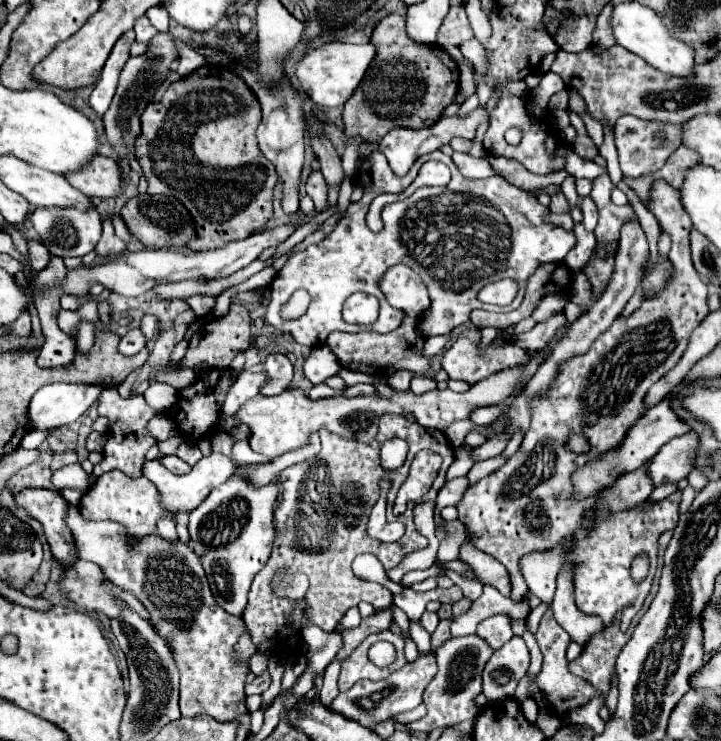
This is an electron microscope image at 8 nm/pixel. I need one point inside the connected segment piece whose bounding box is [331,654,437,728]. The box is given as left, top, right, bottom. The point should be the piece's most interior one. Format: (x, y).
(367, 703)

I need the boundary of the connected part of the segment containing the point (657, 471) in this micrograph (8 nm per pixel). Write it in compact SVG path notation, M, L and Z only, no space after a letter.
M695 430L669 440L649 462L649 476L655 486L663 482L679 482L681 478L685 478L695 466L697 450L699 436Z

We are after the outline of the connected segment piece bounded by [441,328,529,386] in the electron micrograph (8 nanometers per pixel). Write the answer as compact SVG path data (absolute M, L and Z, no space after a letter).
M467 328L459 334L459 338L451 344L449 350L445 350L443 358L441 358L441 366L445 368L445 372L449 374L451 380L463 380L469 386L473 386L475 382L501 372L505 368L523 367L529 361L528 352L521 350L515 342L505 342L505 344L487 344L485 348L481 348L481 330L477 328Z

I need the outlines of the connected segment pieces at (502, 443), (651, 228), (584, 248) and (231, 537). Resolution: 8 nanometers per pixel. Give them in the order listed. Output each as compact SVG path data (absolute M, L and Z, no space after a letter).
M501 436L501 440L489 440L489 442L485 442L483 446L479 446L475 450L475 460L479 462L479 460L487 460L487 458L493 458L493 456L501 454L505 450L507 442L509 442L509 436Z
M619 182L617 188L623 190L628 198L629 205L634 209L639 223L647 236L650 261L651 263L656 264L659 259L657 242L662 232L658 220L645 205L643 205L635 191L629 188L625 182Z
M577 222L577 224L573 226L573 232L575 232L575 236L577 236L577 244L575 244L575 248L563 258L563 262L569 266L569 270L577 272L577 270L581 270L581 268L589 262L589 258L591 258L591 254L593 254L593 250L595 250L597 240L595 240L593 232L589 232L589 230L583 228L581 222Z
M231 476L217 486L191 514L189 538L195 554L201 558L215 602L229 614L243 616L247 594L255 574L267 564L275 540L273 506L277 486L271 482L263 488L249 488L241 476Z

